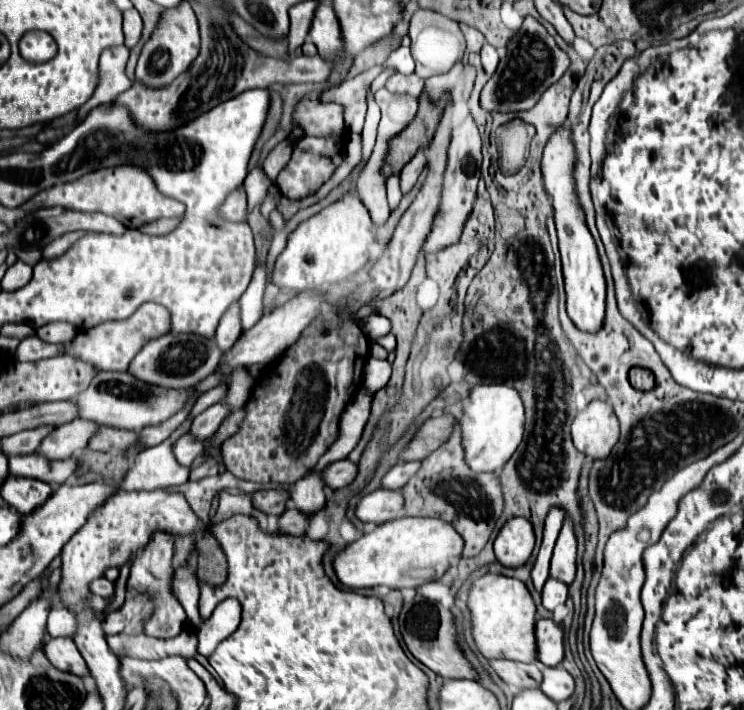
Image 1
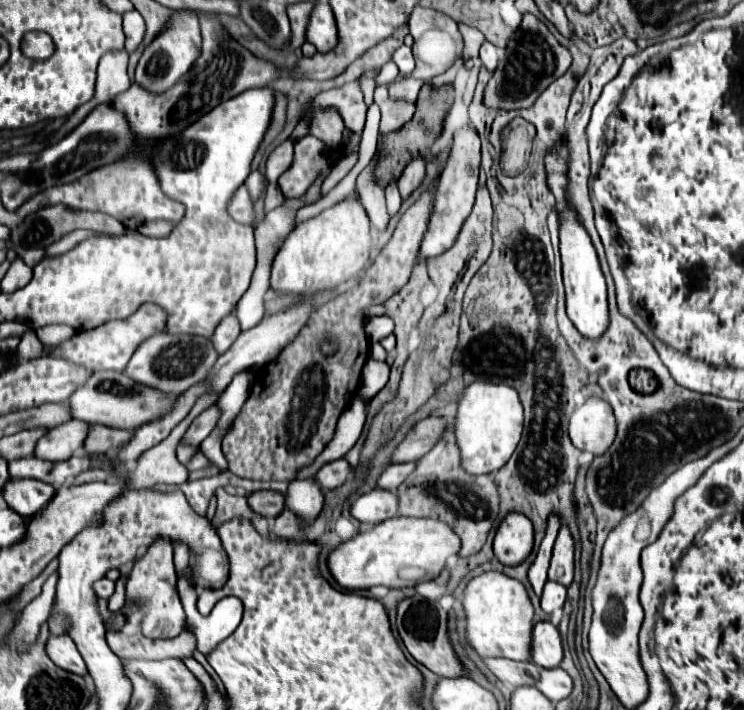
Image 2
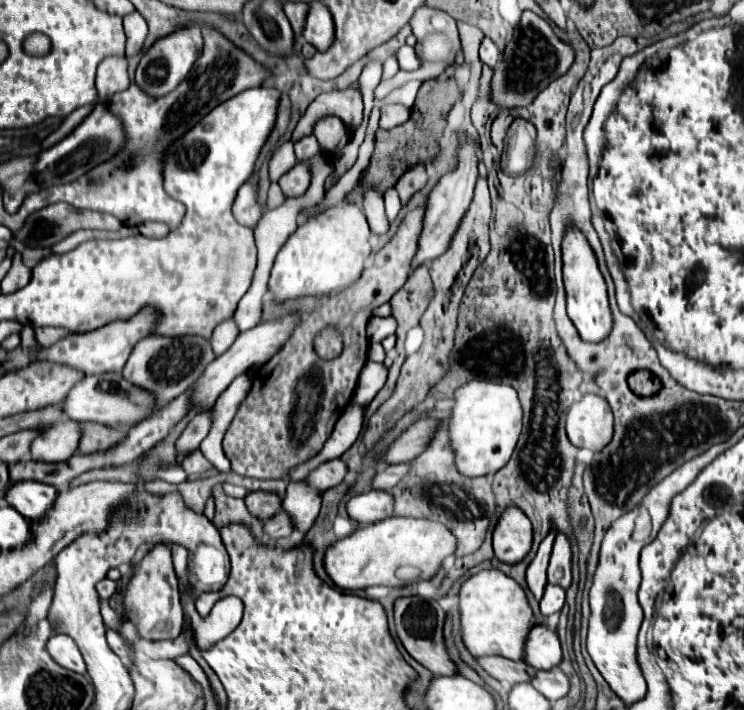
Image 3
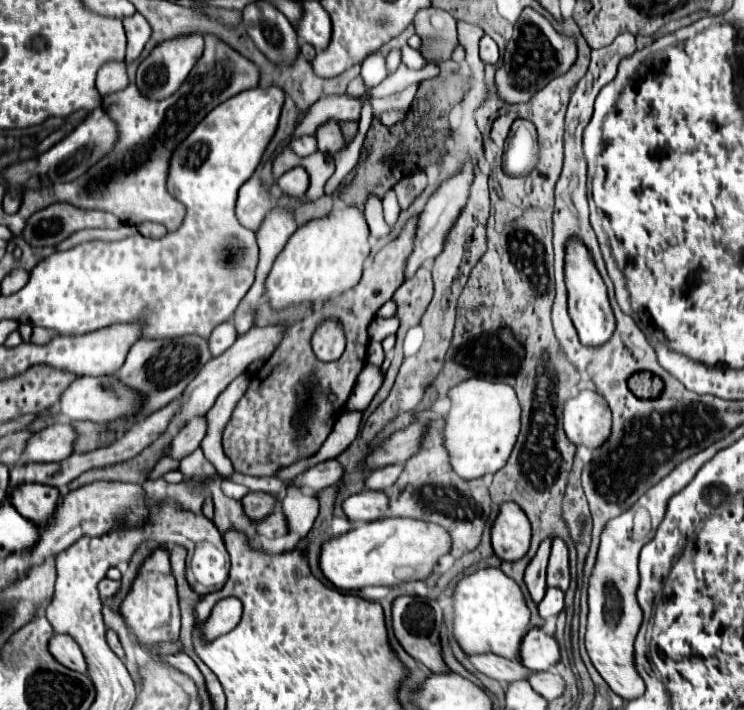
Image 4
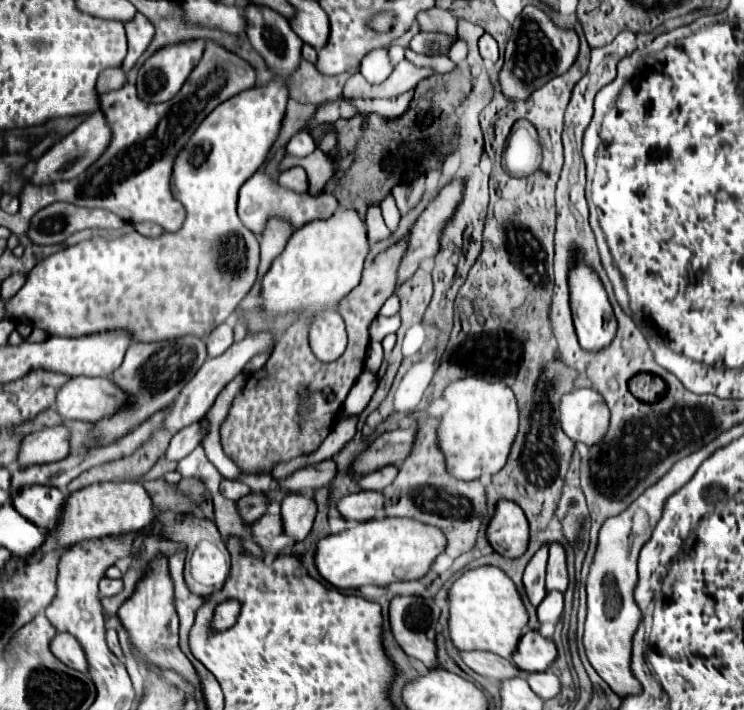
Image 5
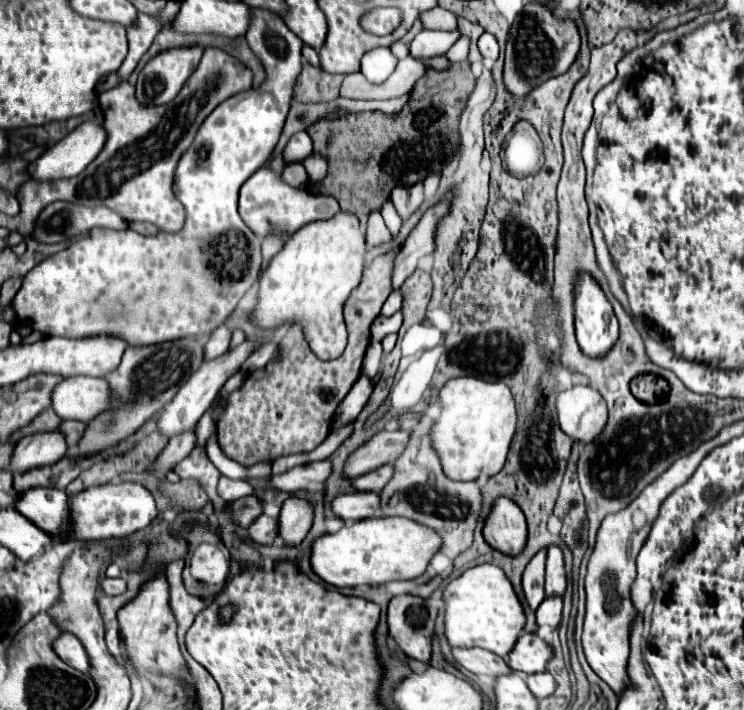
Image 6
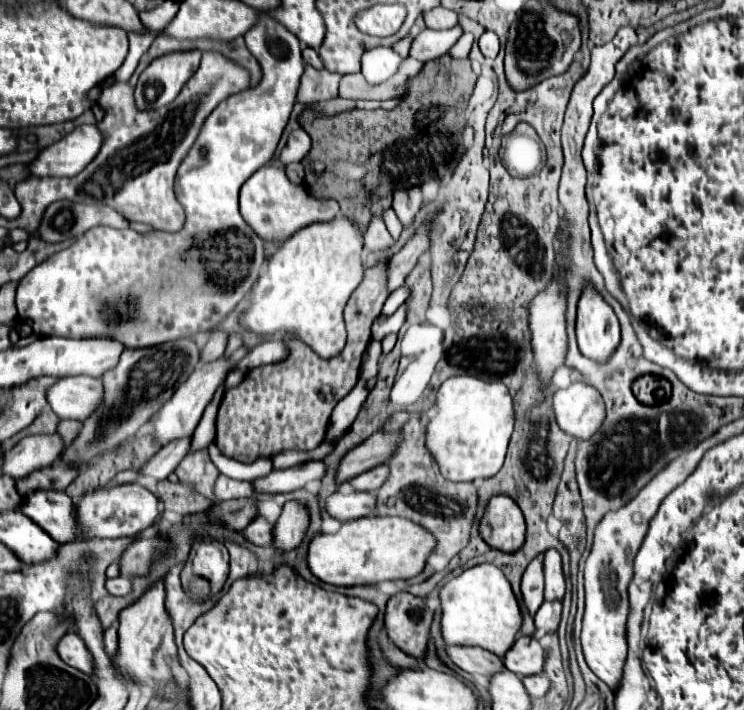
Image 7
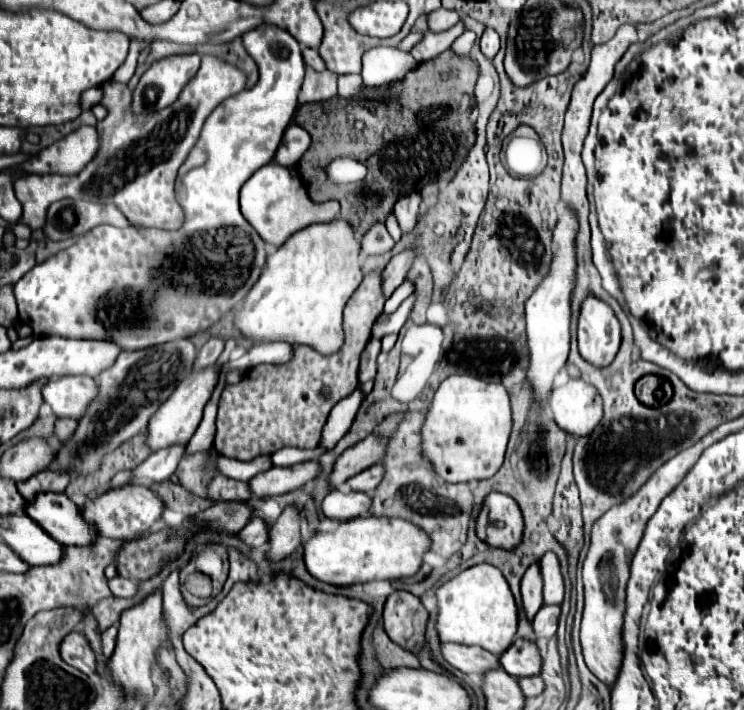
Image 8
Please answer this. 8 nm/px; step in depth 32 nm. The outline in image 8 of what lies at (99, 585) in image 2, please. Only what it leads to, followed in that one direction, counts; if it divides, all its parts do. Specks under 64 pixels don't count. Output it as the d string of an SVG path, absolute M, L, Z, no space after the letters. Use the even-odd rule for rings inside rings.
M120 576L112 578L112 580L108 582L108 586L110 586L112 594L118 596L118 598L132 598L132 596L138 592L138 584L136 584L136 582L126 580L126 578L120 578Z

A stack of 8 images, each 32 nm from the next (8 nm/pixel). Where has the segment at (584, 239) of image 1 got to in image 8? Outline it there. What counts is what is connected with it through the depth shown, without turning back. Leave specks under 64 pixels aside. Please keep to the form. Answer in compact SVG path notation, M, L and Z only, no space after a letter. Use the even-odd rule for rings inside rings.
M588 296L582 304L578 322L578 348L584 360L598 368L606 368L620 348L620 324L612 308Z

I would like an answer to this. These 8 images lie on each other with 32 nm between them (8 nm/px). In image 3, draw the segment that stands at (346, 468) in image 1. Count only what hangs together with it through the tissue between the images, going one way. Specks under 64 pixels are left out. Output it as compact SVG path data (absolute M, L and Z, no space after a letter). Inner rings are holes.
M330 460L330 462L324 462L320 464L316 470L312 470L304 482L318 490L318 492L324 492L332 486L338 486L346 476L346 468L344 468L344 462L342 460Z

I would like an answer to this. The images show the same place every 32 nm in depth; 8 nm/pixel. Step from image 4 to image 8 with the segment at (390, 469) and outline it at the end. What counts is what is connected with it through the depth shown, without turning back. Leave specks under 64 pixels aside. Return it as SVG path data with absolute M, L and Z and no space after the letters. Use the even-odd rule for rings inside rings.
M374 464L372 468L366 468L366 470L358 472L356 476L348 478L346 484L348 484L352 490L356 490L356 492L366 492L366 494L370 494L370 492L374 492L374 488L380 484L382 474L384 474L384 468L382 468L380 464Z

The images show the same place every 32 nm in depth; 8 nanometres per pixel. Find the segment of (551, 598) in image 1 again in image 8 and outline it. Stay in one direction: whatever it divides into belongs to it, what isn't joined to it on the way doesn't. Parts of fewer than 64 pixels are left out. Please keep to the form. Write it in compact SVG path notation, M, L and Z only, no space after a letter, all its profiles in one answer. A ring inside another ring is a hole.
M542 606L532 620L532 628L538 640L550 640L558 628L560 606Z

